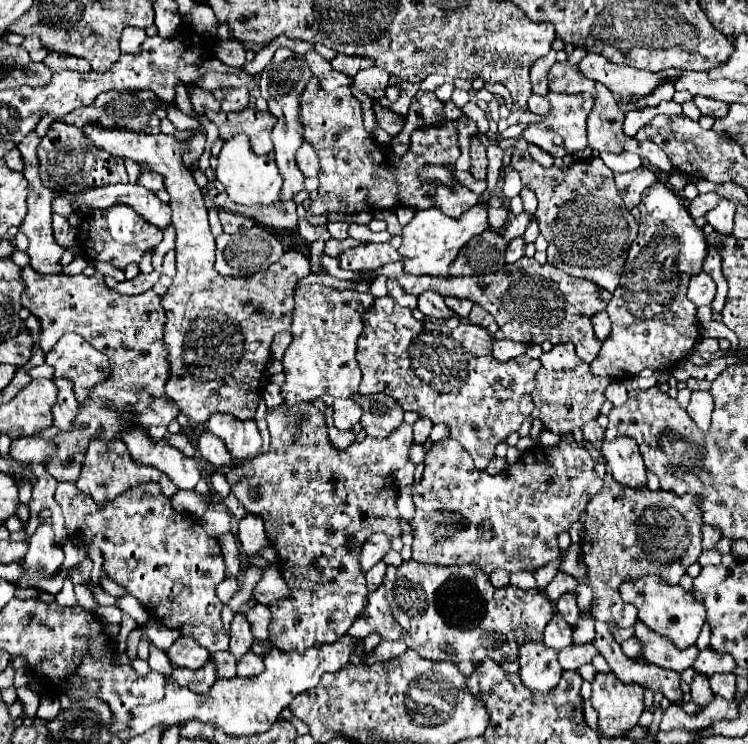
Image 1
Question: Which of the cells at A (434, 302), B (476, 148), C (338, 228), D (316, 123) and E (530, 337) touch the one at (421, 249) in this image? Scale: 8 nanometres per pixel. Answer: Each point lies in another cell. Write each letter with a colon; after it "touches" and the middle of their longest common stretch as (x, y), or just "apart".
A: apart
B: apart
C: apart
D: touches (447, 214)
E: touches (419, 275)

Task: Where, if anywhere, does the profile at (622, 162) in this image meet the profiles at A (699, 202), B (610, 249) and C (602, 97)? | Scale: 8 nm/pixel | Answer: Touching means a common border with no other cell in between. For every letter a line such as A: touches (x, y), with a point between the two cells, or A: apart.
A: apart
B: touches (606, 165)
C: touches (614, 152)

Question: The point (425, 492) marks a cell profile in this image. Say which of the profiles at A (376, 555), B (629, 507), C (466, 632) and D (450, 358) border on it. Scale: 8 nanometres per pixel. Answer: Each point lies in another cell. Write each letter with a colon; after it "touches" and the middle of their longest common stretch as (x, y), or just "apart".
A: apart
B: touches (594, 495)
C: touches (451, 565)
D: touches (468, 454)

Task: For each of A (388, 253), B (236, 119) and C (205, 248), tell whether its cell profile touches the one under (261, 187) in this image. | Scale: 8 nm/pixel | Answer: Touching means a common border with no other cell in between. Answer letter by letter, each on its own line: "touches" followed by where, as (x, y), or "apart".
A: apart
B: touches (249, 143)
C: apart

